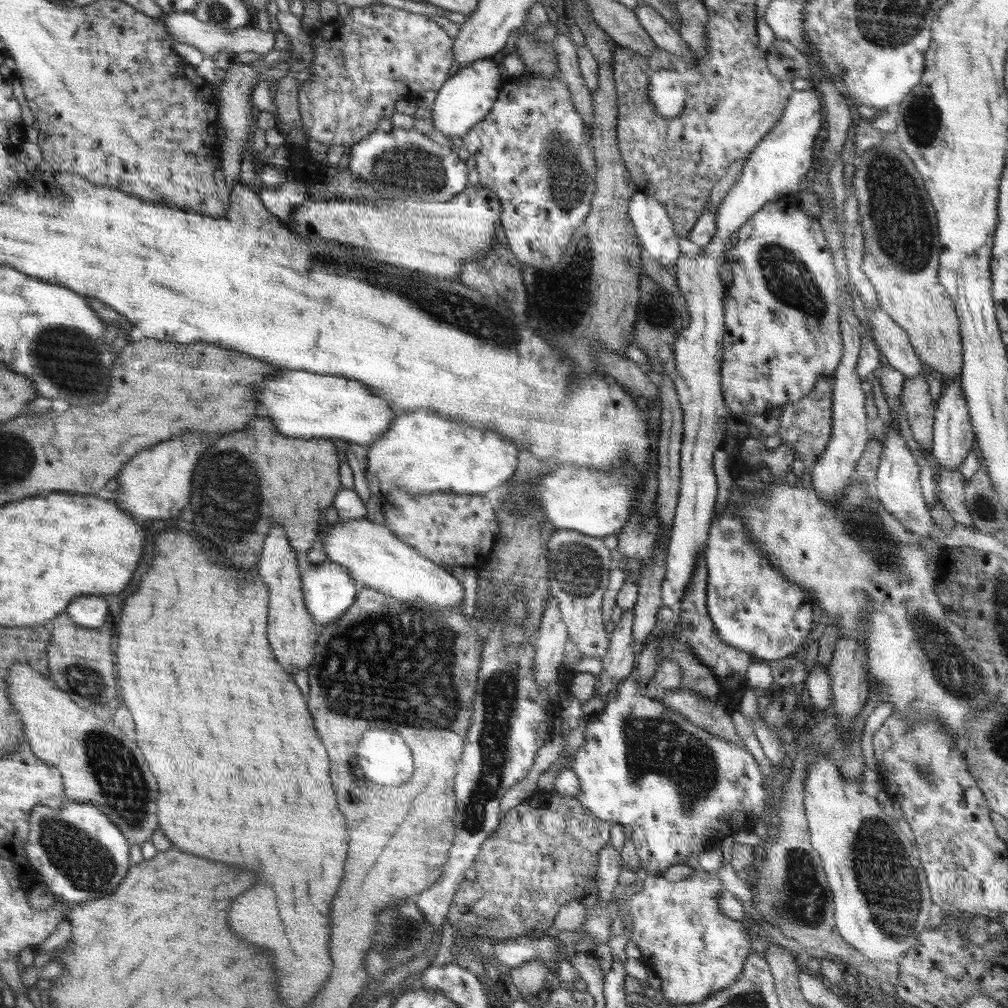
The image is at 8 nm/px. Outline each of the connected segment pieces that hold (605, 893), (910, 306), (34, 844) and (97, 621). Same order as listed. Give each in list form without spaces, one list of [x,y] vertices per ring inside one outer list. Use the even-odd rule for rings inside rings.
[[[607,844],[600,852],[597,866],[597,894],[602,902],[612,901],[614,889],[619,884],[618,876],[620,876],[621,854],[611,845]]]
[[[880,144],[868,149],[856,160],[853,175],[853,191],[858,199],[858,213],[863,230],[864,256],[861,269],[874,287],[879,307],[901,326],[910,338],[910,345],[919,359],[933,372],[948,378],[961,374],[963,367],[962,336],[955,304],[946,289],[938,281],[938,259],[941,251],[939,228],[935,209],[930,204],[924,182],[914,168],[912,159],[901,149]],[[886,192],[886,212],[882,210],[882,198]]]
[[[66,798],[61,809],[38,806],[33,808],[32,815],[25,857],[56,898],[74,906],[103,899],[116,891],[130,868],[129,842],[95,804]]]
[[[80,596],[74,598],[65,610],[75,623],[86,628],[98,628],[108,618],[108,604],[100,596]]]

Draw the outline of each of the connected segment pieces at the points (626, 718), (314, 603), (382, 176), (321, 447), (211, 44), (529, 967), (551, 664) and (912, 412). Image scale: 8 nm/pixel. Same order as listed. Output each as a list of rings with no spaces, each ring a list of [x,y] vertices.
[[[627,677],[620,685],[606,697],[607,701],[602,711],[587,721],[584,731],[586,742],[574,750],[572,770],[579,778],[579,792],[574,796],[583,807],[587,808],[596,818],[610,821],[612,824],[628,825],[633,828],[631,841],[634,843],[636,854],[641,860],[641,866],[651,876],[664,876],[664,872],[671,866],[684,864],[689,856],[699,856],[708,845],[722,841],[726,836],[740,832],[740,830],[754,830],[755,824],[760,820],[770,820],[772,808],[768,800],[766,777],[758,767],[758,762],[748,751],[735,745],[732,741],[713,735],[698,725],[690,722],[683,714],[664,706],[658,699],[642,695],[639,684]]]
[[[331,561],[308,565],[306,573],[302,575],[302,587],[306,610],[320,626],[340,620],[353,607],[357,596],[355,581],[348,569]]]
[[[394,127],[390,132],[377,130],[360,143],[353,144],[348,152],[350,153],[350,162],[346,169],[364,182],[369,182],[380,195],[386,195],[386,197],[392,199],[442,203],[461,195],[461,192],[466,188],[466,174],[468,174],[468,170],[466,170],[466,164],[456,156],[456,150],[452,152],[450,148],[440,146],[439,143],[434,142],[434,140],[428,138],[427,135],[424,135],[415,127]]]
[[[259,415],[242,430],[226,433],[215,440],[199,459],[193,475],[194,504],[190,504],[196,516],[194,530],[198,536],[204,536],[200,540],[214,544],[222,552],[230,552],[222,556],[228,560],[234,556],[234,568],[244,572],[258,560],[262,552],[262,540],[269,534],[272,525],[281,524],[298,556],[308,556],[320,528],[318,512],[332,505],[332,500],[340,490],[338,468],[336,448],[328,439],[284,436],[275,429],[275,424],[268,417]]]
[[[177,12],[167,13],[161,16],[161,21],[165,24],[165,29],[174,37],[174,42],[195,46],[204,56],[216,56],[218,52],[230,51],[232,53],[256,52],[256,54],[267,54],[274,48],[275,33],[266,32],[259,29],[256,24],[250,28],[237,28],[237,30],[220,30],[214,25],[198,20],[193,13]]]
[[[531,960],[524,964],[512,967],[509,977],[513,980],[520,995],[526,998],[534,997],[544,986],[549,970],[541,960]]]
[[[549,597],[546,610],[536,630],[534,661],[534,680],[538,689],[544,690],[559,677],[559,666],[564,658],[564,647],[569,639],[567,626],[558,610],[558,599]]]
[[[916,375],[905,377],[901,389],[901,406],[907,413],[913,436],[920,449],[930,451],[936,402],[930,394],[929,384],[922,375]]]

